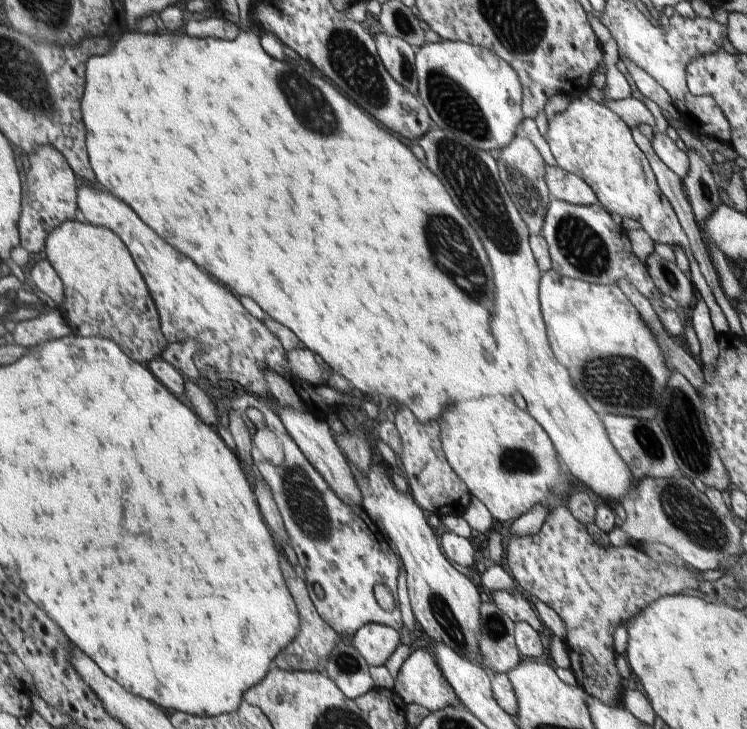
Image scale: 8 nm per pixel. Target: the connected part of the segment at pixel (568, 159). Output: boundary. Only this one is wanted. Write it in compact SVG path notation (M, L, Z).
M586 96L578 97L570 102L564 112L555 114L548 120L546 142L557 166L582 178L596 194L599 205L610 215L619 214L622 219L628 218L640 222L654 243L671 246L680 244L684 248L689 257L689 277L697 296L708 306L714 331L724 339L729 339L730 331L726 316L716 303L708 282L704 280L694 260L694 254L690 252L690 240L682 230L670 202L660 192L648 158L634 142L631 128L626 126L624 120L605 105Z

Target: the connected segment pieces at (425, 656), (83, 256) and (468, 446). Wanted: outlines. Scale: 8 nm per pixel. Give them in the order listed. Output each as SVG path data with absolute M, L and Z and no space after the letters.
M415 648L410 654L395 680L393 690L409 704L418 704L430 712L448 706L462 706L438 662L426 648Z
M66 220L47 237L46 256L64 286L64 302L59 309L72 331L80 336L100 336L118 343L131 360L139 364L151 363L167 349L167 338L162 334L160 318L151 292L147 288L130 250L110 228L88 222Z
M486 396L470 402L458 402L444 408L443 416L437 422L440 427L440 444L450 468L466 484L470 494L478 498L498 522L517 520L524 512L532 511L536 504L544 504L552 509L568 498L570 480L551 438L530 413L516 406L512 398Z

